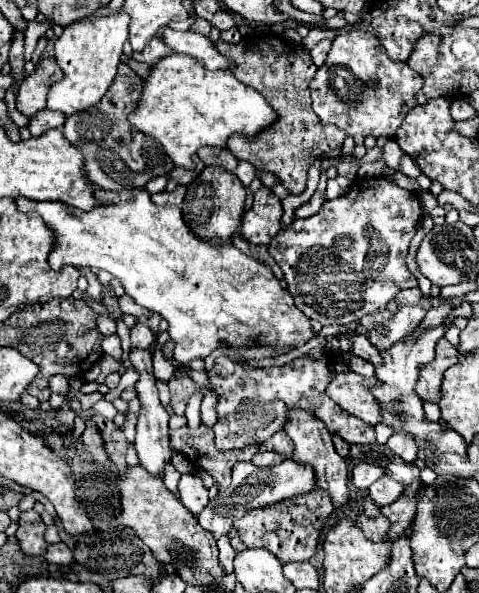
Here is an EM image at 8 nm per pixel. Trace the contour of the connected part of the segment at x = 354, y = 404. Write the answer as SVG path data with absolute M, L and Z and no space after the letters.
M335 372L327 386L327 394L345 412L361 418L367 424L377 424L381 418L377 400L369 394L369 388L377 384L377 378L365 378L357 372Z

